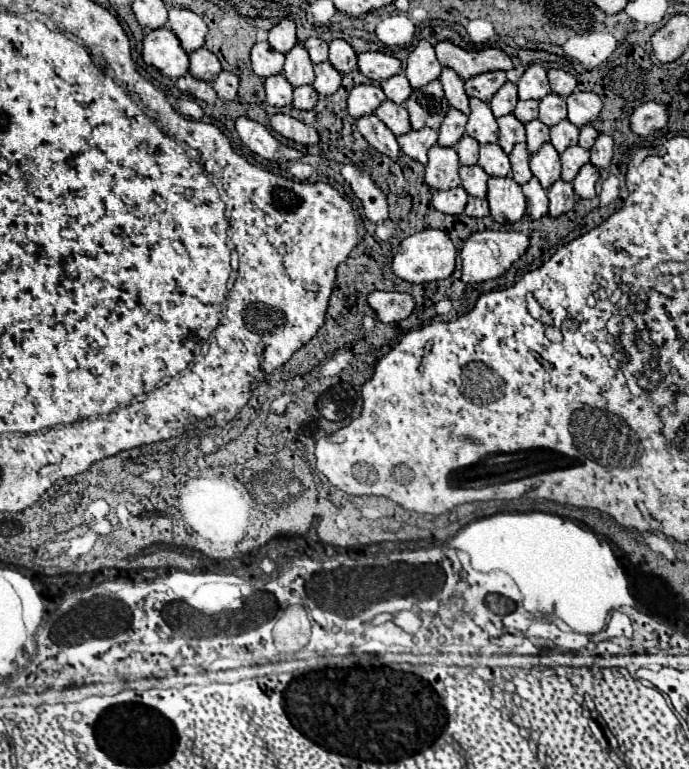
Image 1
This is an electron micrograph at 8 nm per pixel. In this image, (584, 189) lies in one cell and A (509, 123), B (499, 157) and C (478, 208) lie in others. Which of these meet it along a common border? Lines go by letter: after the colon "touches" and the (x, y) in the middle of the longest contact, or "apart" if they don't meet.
A: apart
B: apart
C: apart

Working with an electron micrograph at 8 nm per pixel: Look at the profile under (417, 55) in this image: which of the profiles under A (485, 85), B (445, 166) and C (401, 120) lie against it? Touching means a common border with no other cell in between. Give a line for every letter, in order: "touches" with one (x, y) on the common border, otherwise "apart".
A: apart
B: apart
C: apart

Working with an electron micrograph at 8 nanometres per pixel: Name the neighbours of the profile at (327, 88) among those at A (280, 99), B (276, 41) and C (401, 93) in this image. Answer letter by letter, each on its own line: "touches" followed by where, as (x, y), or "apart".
A: apart
B: apart
C: apart

